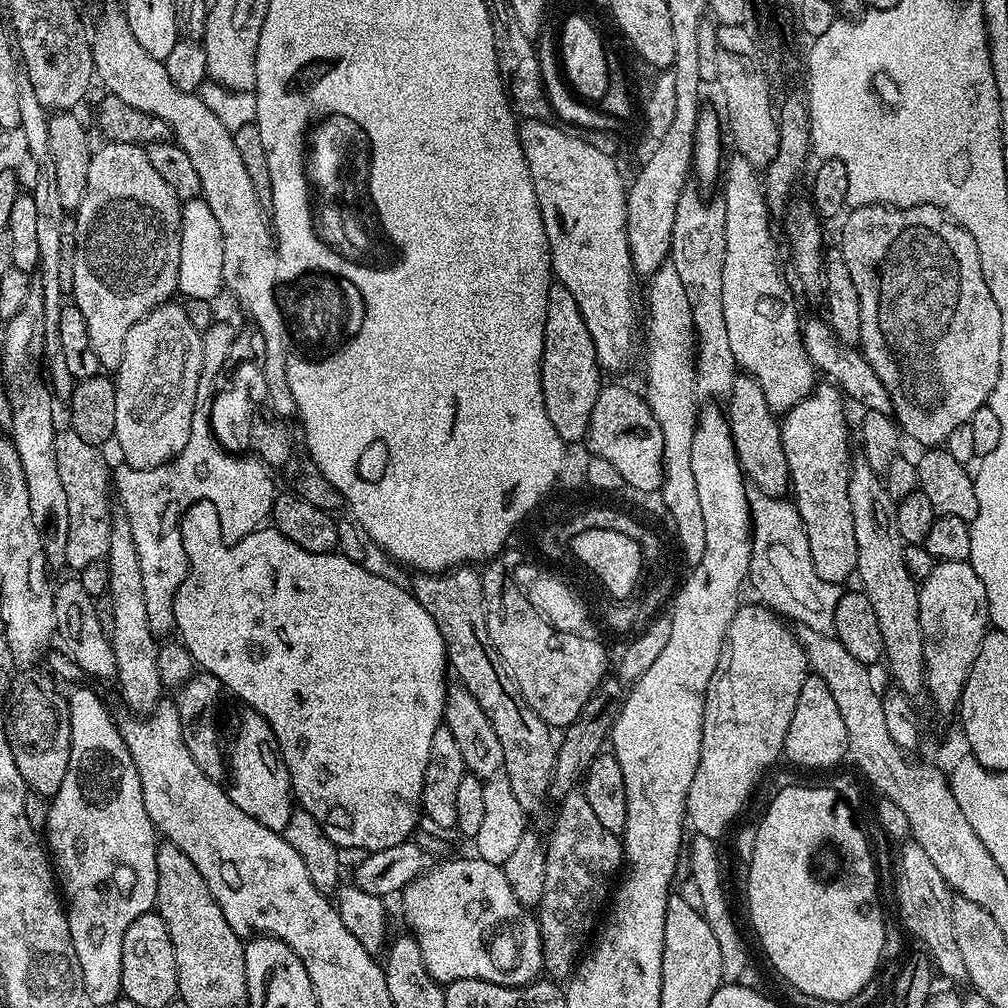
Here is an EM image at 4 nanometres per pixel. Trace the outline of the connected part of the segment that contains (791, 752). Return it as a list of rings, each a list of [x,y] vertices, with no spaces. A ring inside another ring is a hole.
[[[810,674],[802,682],[798,706],[794,706],[794,718],[790,718],[790,730],[786,730],[783,759],[800,768],[832,768],[840,759],[845,759],[847,751],[846,722],[842,722],[834,694],[830,694],[830,686],[820,676]]]

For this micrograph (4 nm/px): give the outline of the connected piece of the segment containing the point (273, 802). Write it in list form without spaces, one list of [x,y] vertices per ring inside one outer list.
[[[248,710],[245,713],[240,720],[240,737],[232,752],[230,748],[230,755],[226,760],[226,791],[238,810],[246,810],[246,814],[262,822],[266,830],[283,833],[286,822],[290,822],[290,814],[294,811],[292,779],[280,757],[274,730],[270,730],[268,723],[257,712]]]

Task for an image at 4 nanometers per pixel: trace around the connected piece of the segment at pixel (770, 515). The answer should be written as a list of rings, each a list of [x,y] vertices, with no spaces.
[[[749,487],[748,505],[752,511],[752,553],[748,574],[750,584],[761,596],[757,597],[781,617],[797,620],[797,625],[821,632],[824,636],[833,635],[834,610],[842,588],[818,578],[810,558],[810,542],[795,503]]]

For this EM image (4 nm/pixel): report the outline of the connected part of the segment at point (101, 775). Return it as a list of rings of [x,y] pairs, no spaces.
[[[76,688],[72,696],[67,697],[68,713],[70,714],[70,734],[71,734],[71,754],[70,762],[67,763],[66,776],[58,788],[57,794],[51,797],[48,807],[46,842],[49,851],[53,854],[54,870],[57,881],[62,885],[62,896],[66,901],[66,911],[68,913],[68,925],[70,926],[70,938],[74,946],[74,954],[78,954],[78,966],[82,974],[84,984],[84,995],[87,1003],[115,1005],[121,999],[122,993],[122,938],[134,922],[142,914],[153,911],[156,903],[156,883],[158,882],[158,870],[156,869],[156,846],[158,843],[158,833],[152,827],[150,814],[146,814],[146,802],[142,802],[142,782],[138,778],[138,770],[130,758],[130,750],[120,733],[119,723],[108,713],[106,705],[100,701],[100,696],[92,688]]]

